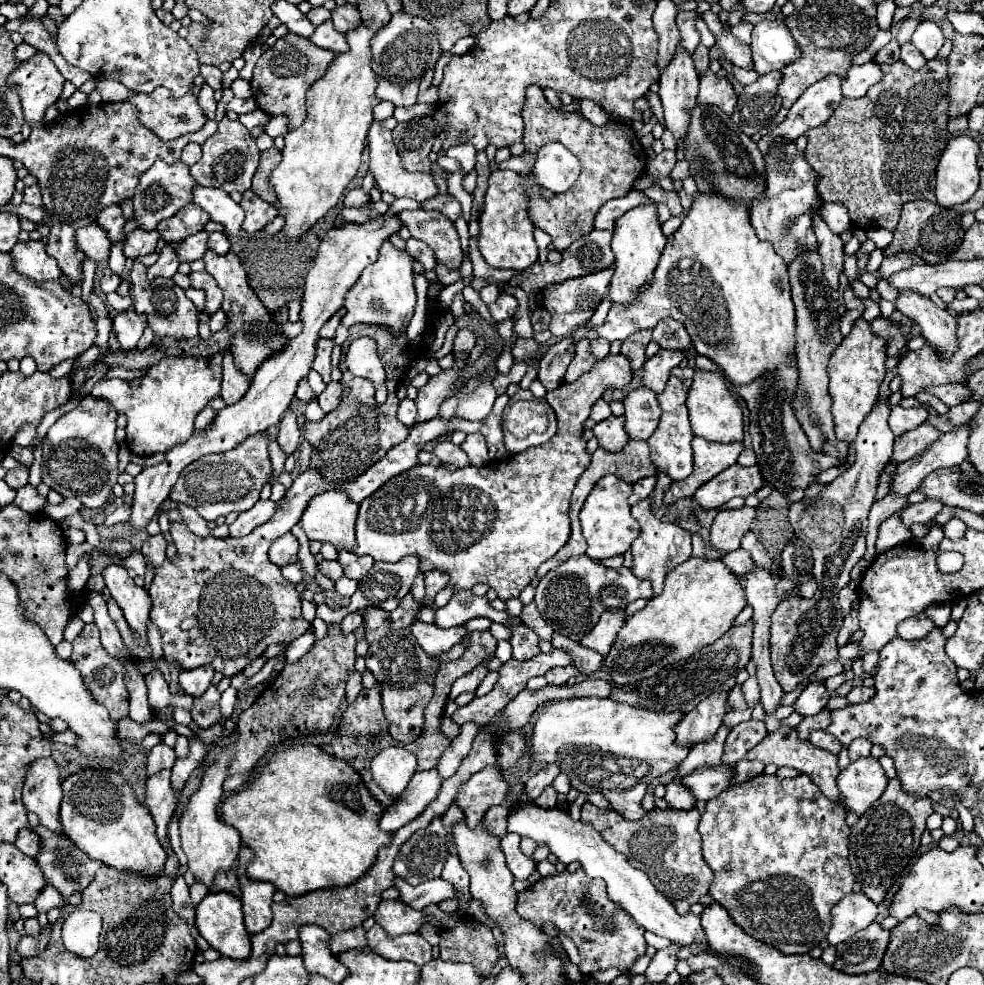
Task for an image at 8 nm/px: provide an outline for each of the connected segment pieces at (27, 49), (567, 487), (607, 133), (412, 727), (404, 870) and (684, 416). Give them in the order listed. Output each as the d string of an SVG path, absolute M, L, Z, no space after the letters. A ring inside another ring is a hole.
M20 43L20 45L16 45L16 49L14 49L14 59L16 59L18 63L22 63L22 61L30 59L30 55L34 55L34 53L36 53L34 47L30 47L28 43Z
M608 355L608 357L600 359L600 361L592 367L592 371L580 375L574 383L562 383L562 385L556 387L554 391L548 391L548 393L546 393L546 401L550 403L550 407L554 409L556 419L558 419L558 431L556 431L556 435L554 435L550 441L546 441L544 445L540 445L540 447L530 447L530 449L524 451L524 453L512 455L512 457L502 459L502 461L496 461L496 463L492 461L492 463L488 463L488 465L484 465L484 467L468 465L468 467L464 467L464 469L454 469L454 471L450 471L450 469L444 469L444 465L416 465L416 467L412 467L410 471L404 471L404 473L392 477L386 485L382 485L378 491L374 491L370 497L366 497L366 499L360 503L358 521L356 521L356 549L354 549L354 553L358 553L358 555L370 555L374 561L390 561L390 563L402 559L404 555L416 555L416 557L420 559L420 571L422 571L422 573L432 571L432 569L438 569L438 571L448 573L448 575L450 575L450 585L448 585L448 587L452 587L454 591L472 589L472 587L478 585L478 583L486 583L486 585L490 585L490 587L498 593L498 597L500 597L502 601L508 601L508 599L512 599L512 597L518 597L518 595L522 593L522 589L524 589L526 585L530 585L530 581L534 579L536 569L540 567L540 563L544 563L544 561L548 561L550 557L554 557L554 555L568 543L568 539L570 539L572 529L570 529L568 509L570 509L572 489L574 489L578 477L580 477L580 475L584 473L584 469L590 465L590 453L586 451L586 439L582 437L582 431L584 431L584 421L588 419L592 405L598 401L598 397L602 397L602 393L604 393L608 387L622 389L622 387L626 387L626 385L630 383L630 379L632 379L632 369L630 369L630 363L626 361L626 357L622 357L622 355ZM414 519L420 519L420 523L418 523L416 529L414 529Z
M530 85L526 91L526 103L522 109L524 117L524 137L522 143L526 145L526 153L538 153L550 141L558 141L568 147L580 161L580 177L578 181L564 193L556 195L554 199L546 201L540 197L540 187L534 185L532 175L524 175L526 191L530 195L530 219L536 227L546 231L552 237L552 245L556 251L568 249L576 239L588 235L594 229L594 217L598 209L616 197L624 197L632 191L632 185L638 177L646 173L648 157L642 145L636 139L636 133L630 125L610 121L604 127L596 127L582 117L578 111L560 111L554 109L542 89L538 85Z
M408 593L392 613L378 607L364 611L366 641L370 645L366 655L366 669L372 671L378 685L382 685L382 707L388 719L388 731L392 739L402 743L412 743L424 733L424 709L434 695L434 675L440 669L438 657L426 655L420 645L416 647L414 635L410 633L418 611L420 603L412 597L412 593Z
M434 819L432 825L414 833L398 851L392 873L410 885L440 877L446 855L452 851L454 839L442 825L442 819Z
M670 377L666 383L666 389L658 395L658 403L662 407L662 419L654 435L648 439L650 445L650 461L658 469L658 473L666 473L672 477L672 481L686 479L692 473L692 429L688 421L688 409L686 409L686 389L678 377Z

